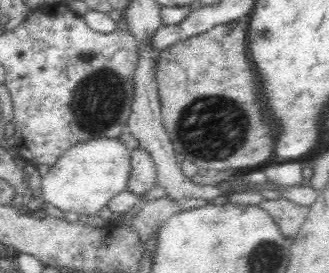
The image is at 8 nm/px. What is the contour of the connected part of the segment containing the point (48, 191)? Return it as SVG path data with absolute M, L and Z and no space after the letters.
M102 137L100 139L88 139L69 147L58 158L58 161L51 166L44 175L41 183L43 199L45 204L54 205L65 214L72 212L82 216L96 214L102 210L114 198L114 196L126 189L130 175L131 150L124 146L119 137Z

